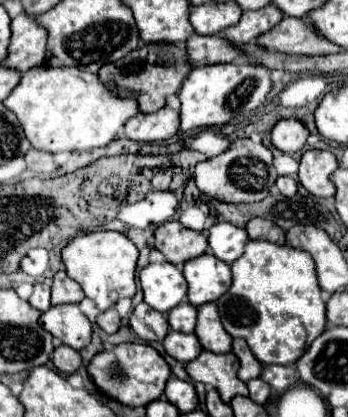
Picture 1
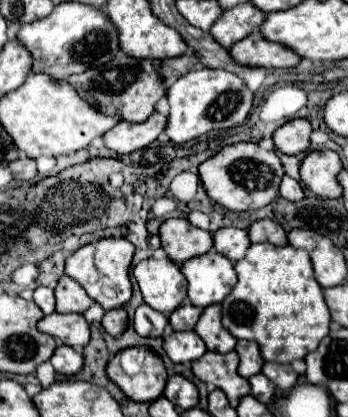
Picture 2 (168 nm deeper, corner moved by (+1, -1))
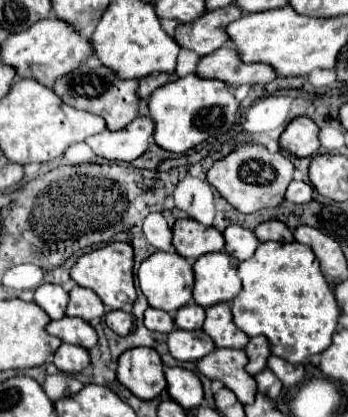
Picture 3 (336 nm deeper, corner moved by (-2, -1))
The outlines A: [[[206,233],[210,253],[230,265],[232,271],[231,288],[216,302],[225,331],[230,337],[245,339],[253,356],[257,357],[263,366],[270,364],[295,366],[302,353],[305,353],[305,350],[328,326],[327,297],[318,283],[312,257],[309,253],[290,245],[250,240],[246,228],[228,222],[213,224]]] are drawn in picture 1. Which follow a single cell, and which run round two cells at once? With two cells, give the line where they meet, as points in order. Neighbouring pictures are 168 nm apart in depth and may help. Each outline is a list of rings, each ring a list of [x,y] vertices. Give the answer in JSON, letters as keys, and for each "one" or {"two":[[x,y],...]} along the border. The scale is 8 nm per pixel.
{"A":{"two":[[249,239],[241,254],[229,264]]}}

